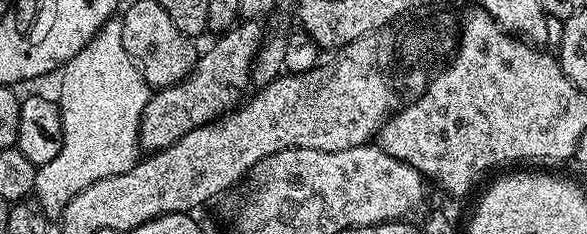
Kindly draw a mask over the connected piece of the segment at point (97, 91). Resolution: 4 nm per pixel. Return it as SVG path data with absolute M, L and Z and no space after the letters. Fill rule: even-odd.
M114 17L101 26L101 31L71 61L60 68L61 75L61 124L63 125L63 145L53 158L53 211L60 217L67 209L71 197L75 197L87 185L100 179L115 177L119 173L127 173L139 162L139 125L143 117L143 109L147 105L151 88L141 76L141 71L133 64L133 58L123 49L123 29L120 18Z

